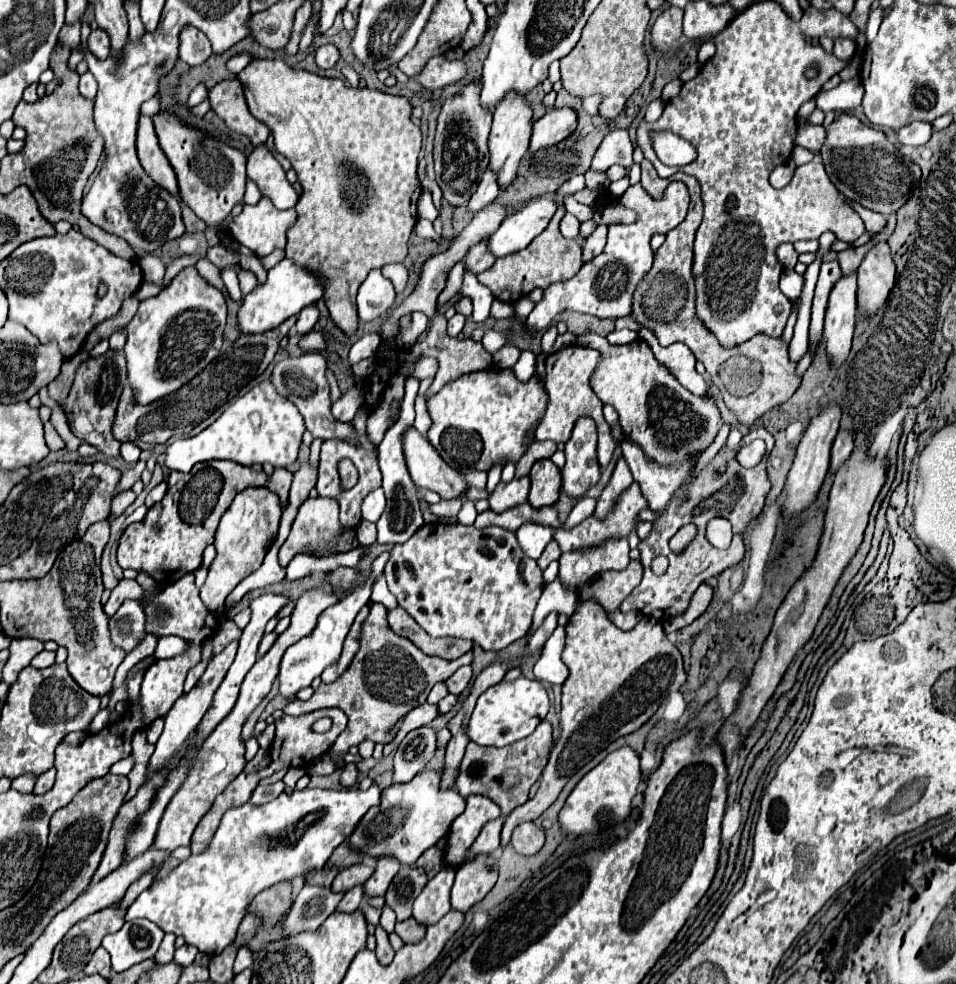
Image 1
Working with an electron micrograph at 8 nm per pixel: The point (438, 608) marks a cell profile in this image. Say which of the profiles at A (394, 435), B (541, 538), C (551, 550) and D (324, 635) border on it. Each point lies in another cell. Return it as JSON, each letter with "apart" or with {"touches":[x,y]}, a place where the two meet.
{"A":{"touches":[409,538]},"B":{"touches":[522,549]},"C":{"touches":[538,565]},"D":{"touches":[385,562]}}

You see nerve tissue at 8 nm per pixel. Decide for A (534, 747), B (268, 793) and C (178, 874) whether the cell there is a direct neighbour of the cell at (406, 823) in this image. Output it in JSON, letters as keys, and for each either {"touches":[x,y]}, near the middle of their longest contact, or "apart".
{"A":{"touches":[458,791]},"B":"apart","C":{"touches":[366,813]}}

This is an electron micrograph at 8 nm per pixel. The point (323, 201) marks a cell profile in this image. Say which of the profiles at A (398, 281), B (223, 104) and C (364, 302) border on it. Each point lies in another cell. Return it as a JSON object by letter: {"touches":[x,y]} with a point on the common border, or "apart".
{"A":{"touches":[391,263]},"B":{"touches":[248,107]},"C":{"touches":[358,289]}}

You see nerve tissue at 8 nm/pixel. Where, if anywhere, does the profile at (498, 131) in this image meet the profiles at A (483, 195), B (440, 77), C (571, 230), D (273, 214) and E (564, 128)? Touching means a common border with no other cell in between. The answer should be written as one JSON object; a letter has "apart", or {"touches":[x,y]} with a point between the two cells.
{"A":{"touches":[497,176]},"B":"apart","C":"apart","D":"apart","E":{"touches":[529,139]}}

